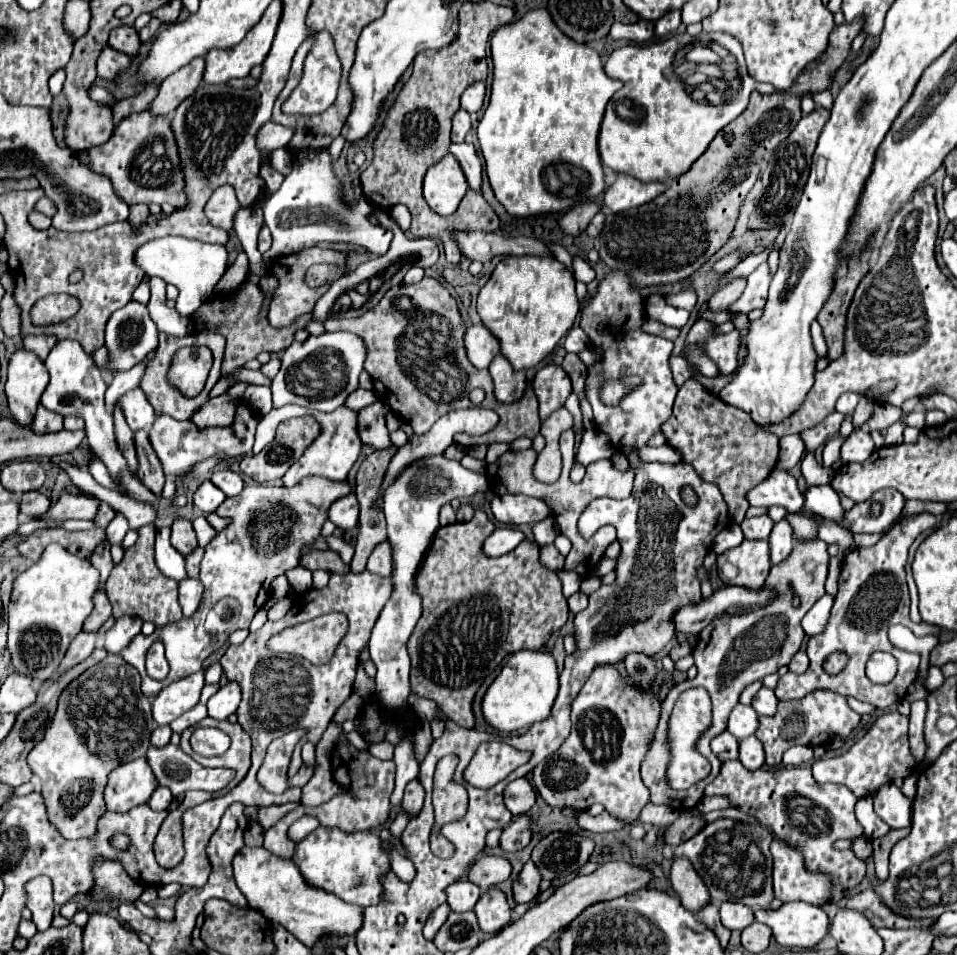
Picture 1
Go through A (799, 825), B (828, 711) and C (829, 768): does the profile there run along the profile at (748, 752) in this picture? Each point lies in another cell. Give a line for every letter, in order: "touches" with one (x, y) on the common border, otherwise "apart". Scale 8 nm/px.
A: touches (746, 767)
B: touches (762, 747)
C: apart

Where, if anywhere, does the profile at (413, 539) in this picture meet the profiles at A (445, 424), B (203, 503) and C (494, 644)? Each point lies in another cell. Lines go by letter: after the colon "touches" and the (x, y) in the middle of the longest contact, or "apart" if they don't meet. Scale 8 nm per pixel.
A: touches (407, 466)
B: apart
C: touches (420, 614)

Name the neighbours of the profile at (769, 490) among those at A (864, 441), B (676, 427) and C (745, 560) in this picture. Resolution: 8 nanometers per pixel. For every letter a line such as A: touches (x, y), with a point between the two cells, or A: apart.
A: apart
B: touches (756, 485)
C: apart

